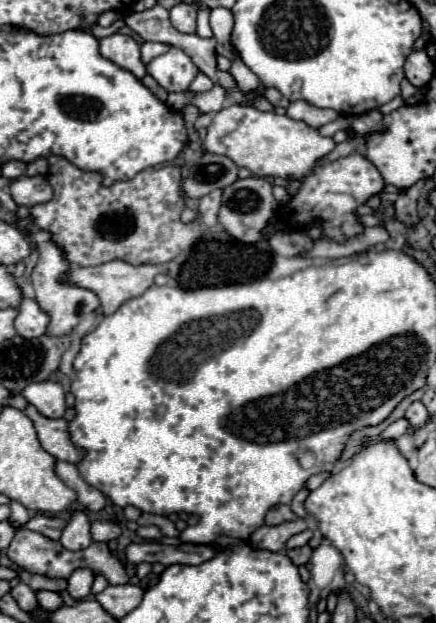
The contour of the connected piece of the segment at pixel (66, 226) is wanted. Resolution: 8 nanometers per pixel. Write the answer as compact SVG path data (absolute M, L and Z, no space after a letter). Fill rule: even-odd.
M62 156L48 158L48 182L54 190L54 198L44 204L36 204L30 208L32 222L52 236L52 242L64 250L64 256L70 264L78 266L98 266L112 260L124 260L132 266L142 264L166 264L182 250L190 248L196 238L202 234L202 226L198 222L182 224L180 212L184 210L182 194L182 174L178 166L162 166L138 172L132 180L122 180L112 186L102 186L100 174L90 174L78 170Z

